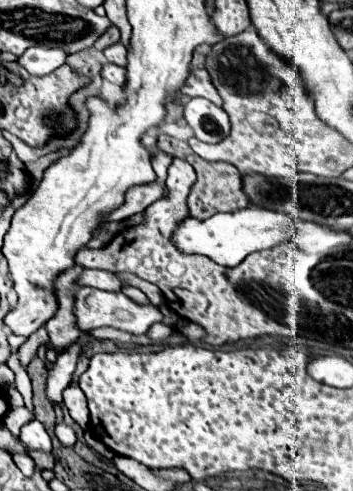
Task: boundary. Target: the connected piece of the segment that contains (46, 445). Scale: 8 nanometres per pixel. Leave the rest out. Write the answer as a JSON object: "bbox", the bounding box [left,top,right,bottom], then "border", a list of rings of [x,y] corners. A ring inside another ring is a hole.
{"bbox":[19,419,51,451],"border":[[[33,419],[33,421],[29,421],[29,423],[25,423],[21,427],[19,439],[21,439],[21,443],[27,449],[33,449],[33,451],[51,451],[51,437],[49,437],[45,427],[37,419]]]}

